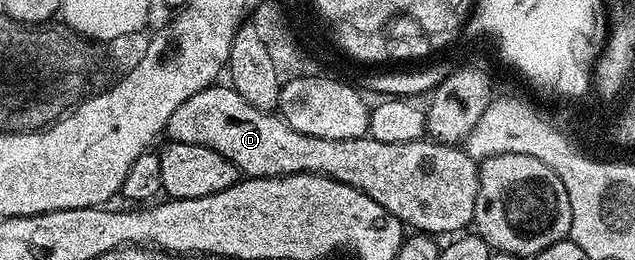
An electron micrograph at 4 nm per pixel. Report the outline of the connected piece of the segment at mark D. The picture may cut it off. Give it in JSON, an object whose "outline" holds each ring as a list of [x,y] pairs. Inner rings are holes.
{"outline":[[[220,85],[208,86],[190,96],[186,104],[178,104],[178,108],[174,108],[166,127],[167,137],[171,141],[214,148],[218,156],[226,156],[226,160],[234,163],[241,175],[249,178],[281,178],[287,174],[321,174],[333,178],[370,196],[370,200],[382,204],[386,212],[416,232],[452,236],[467,231],[473,225],[474,204],[478,198],[478,162],[459,145],[435,140],[382,144],[382,140],[367,136],[350,140],[322,140],[318,136],[306,136],[290,128],[290,124],[279,113],[259,110],[244,100],[231,85]]]}

